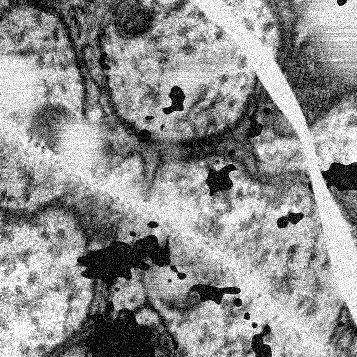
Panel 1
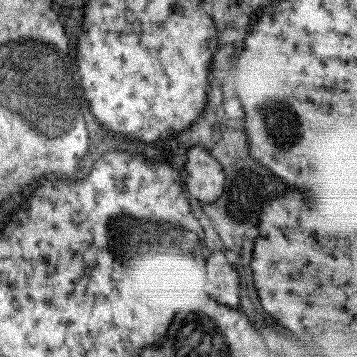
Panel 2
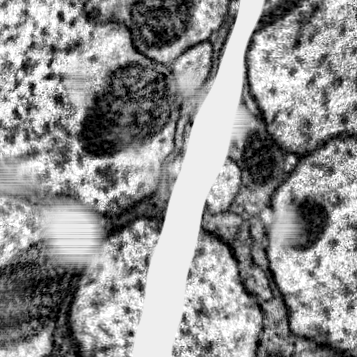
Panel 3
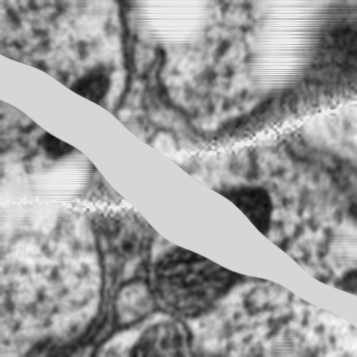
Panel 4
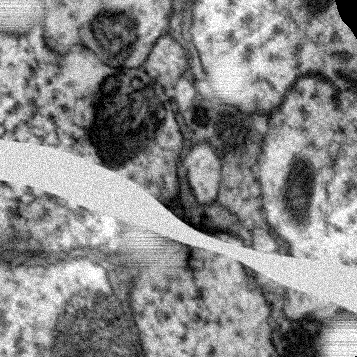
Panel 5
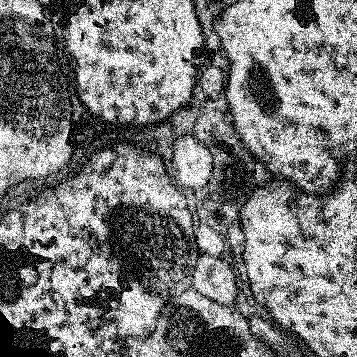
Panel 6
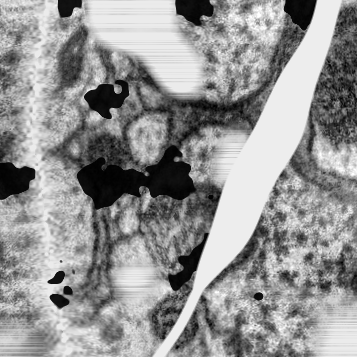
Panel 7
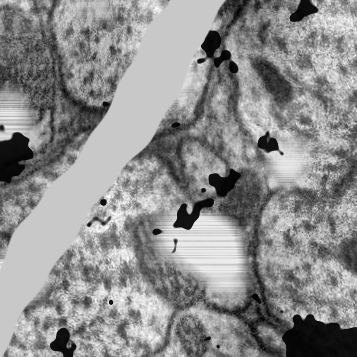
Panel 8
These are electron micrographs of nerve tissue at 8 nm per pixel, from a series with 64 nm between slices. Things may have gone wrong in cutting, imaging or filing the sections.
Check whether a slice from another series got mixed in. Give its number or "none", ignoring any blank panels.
none

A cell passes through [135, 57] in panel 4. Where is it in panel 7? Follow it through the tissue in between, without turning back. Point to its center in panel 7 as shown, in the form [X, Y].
[120, 64]

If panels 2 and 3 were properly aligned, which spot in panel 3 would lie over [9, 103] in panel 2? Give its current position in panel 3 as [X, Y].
[0, 279]

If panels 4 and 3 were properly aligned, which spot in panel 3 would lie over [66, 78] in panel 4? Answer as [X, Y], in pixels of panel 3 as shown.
[328, 244]

